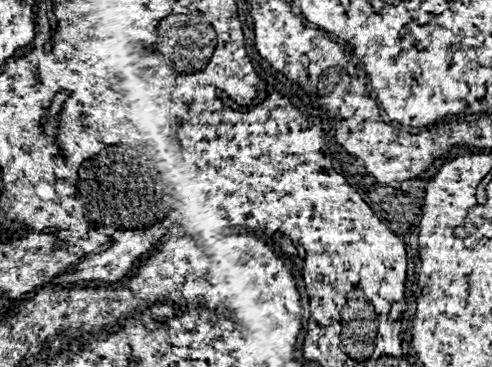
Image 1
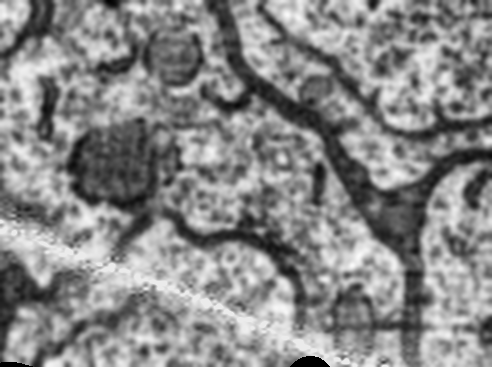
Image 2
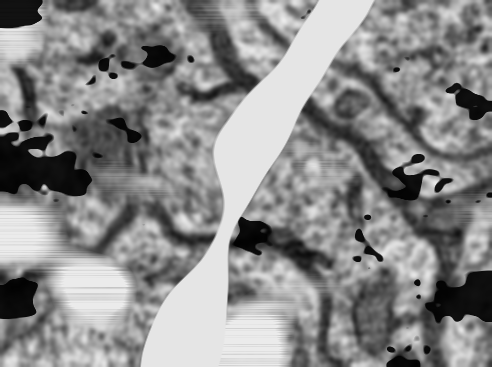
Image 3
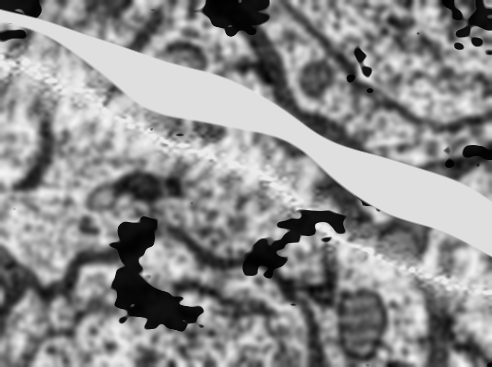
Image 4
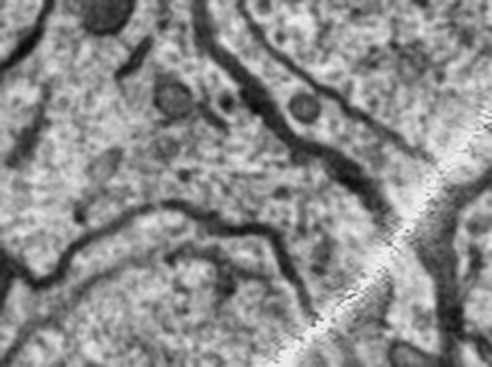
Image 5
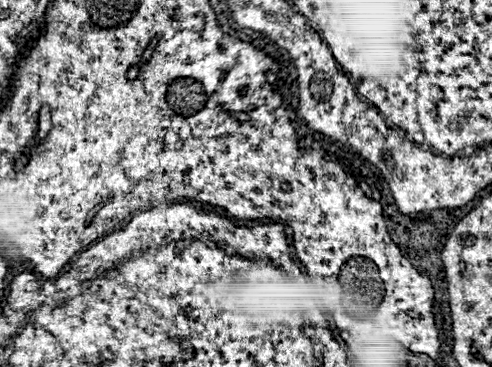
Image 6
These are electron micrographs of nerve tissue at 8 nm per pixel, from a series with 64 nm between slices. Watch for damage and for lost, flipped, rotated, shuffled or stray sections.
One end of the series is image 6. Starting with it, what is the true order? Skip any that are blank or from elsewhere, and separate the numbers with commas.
6, 5, 4, 3, 2, 1

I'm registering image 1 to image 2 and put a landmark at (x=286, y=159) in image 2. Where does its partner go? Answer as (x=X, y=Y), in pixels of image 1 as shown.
(x=285, y=156)

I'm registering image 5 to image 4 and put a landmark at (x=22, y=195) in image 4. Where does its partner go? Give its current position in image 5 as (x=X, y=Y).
(x=15, y=177)

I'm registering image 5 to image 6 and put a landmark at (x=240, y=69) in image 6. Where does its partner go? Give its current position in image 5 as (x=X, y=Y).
(x=220, y=87)

